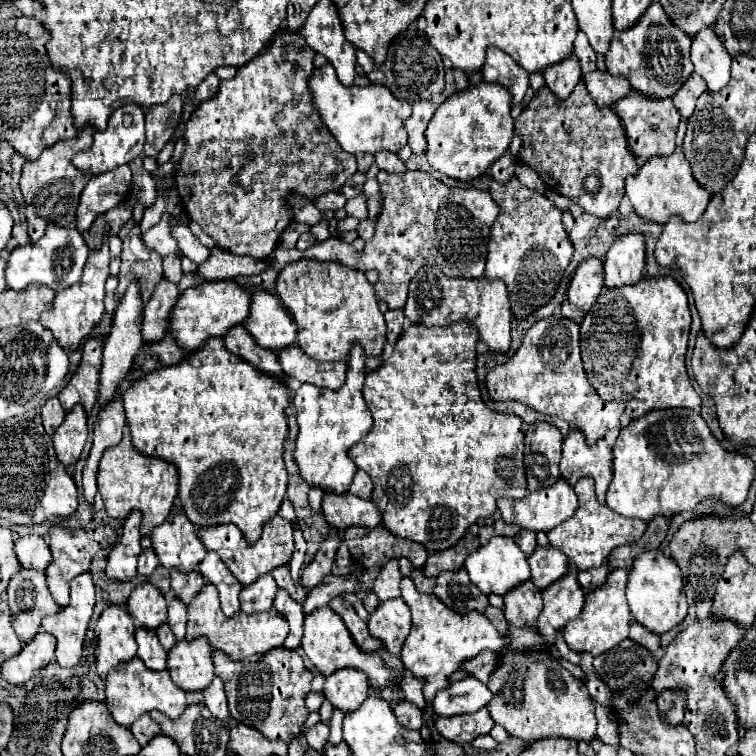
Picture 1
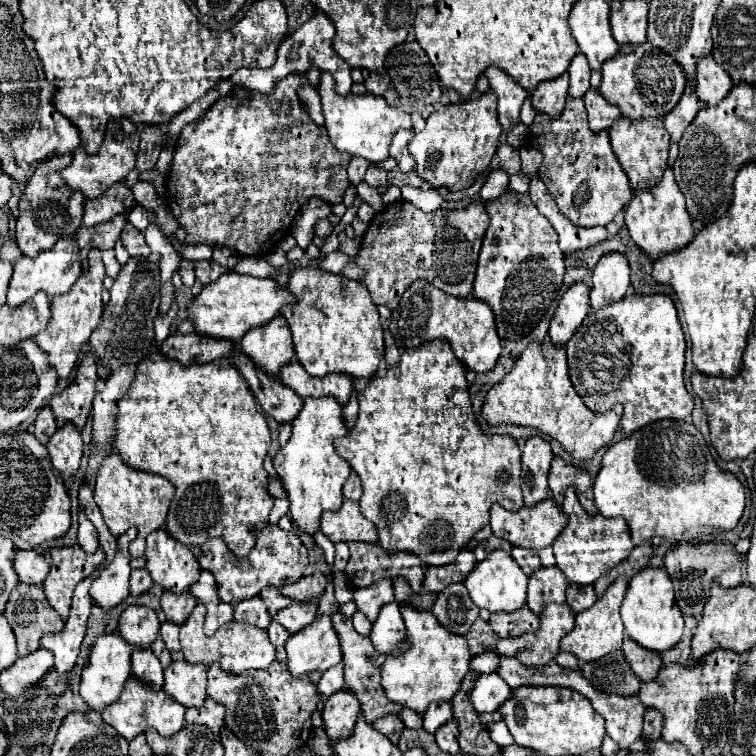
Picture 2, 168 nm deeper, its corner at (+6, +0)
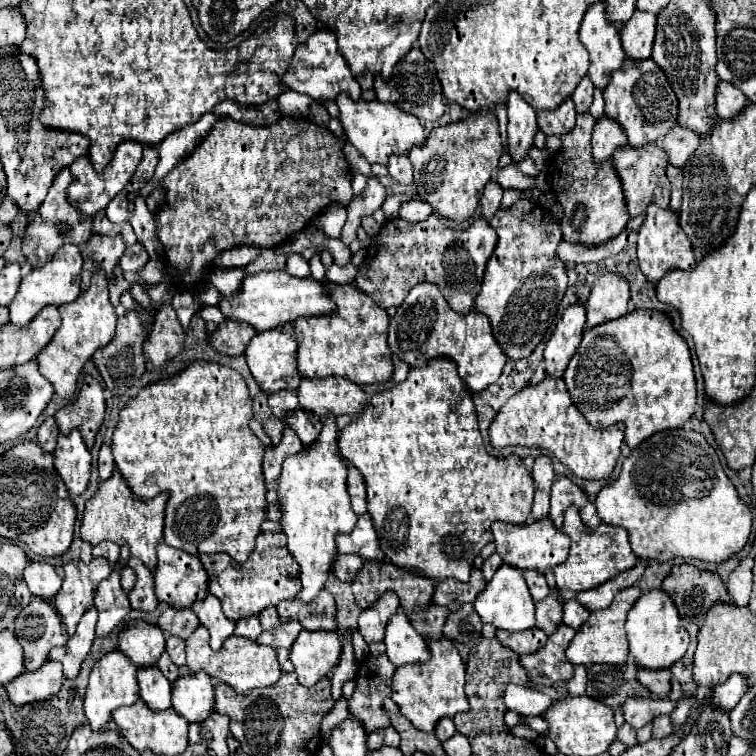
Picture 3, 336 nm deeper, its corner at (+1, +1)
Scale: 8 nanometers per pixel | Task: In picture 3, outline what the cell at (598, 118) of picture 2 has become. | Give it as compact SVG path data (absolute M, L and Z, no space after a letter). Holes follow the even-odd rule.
M608 117L598 119L594 125L594 133L592 133L594 163L602 165L620 147L626 147L624 131L620 131L620 127L616 127L616 123L612 123L612 119L608 119Z

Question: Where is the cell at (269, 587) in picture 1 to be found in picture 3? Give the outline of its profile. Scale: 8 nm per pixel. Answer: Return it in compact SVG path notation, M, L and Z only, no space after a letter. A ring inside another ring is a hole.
M258 617L240 619L240 621L236 623L236 629L234 629L234 635L240 635L240 637L244 637L244 639L250 639L250 641L256 641L260 633L262 633L262 627L260 627L260 621L258 621Z

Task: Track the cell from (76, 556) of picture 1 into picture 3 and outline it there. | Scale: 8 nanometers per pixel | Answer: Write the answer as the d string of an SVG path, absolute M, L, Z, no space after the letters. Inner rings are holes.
M92 559L90 563L72 561L64 565L64 583L54 599L54 607L62 617L68 635L74 635L80 617L92 609L94 593L100 581L112 573L108 559Z

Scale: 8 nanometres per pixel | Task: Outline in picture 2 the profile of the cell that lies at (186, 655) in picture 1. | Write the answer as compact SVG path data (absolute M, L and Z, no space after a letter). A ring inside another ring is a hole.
M173 660L165 668L163 690L185 708L199 706L207 698L207 666L191 664L187 660Z

